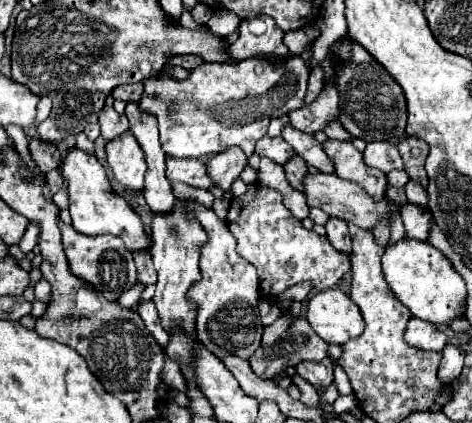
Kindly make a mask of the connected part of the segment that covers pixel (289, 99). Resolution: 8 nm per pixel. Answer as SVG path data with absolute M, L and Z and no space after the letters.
M297 56L283 66L273 66L265 60L243 60L239 64L203 62L185 80L159 76L145 80L145 90L137 104L143 112L157 116L161 146L171 158L205 158L231 146L241 146L251 156L255 142L267 134L271 118L303 106L307 70L305 60Z

